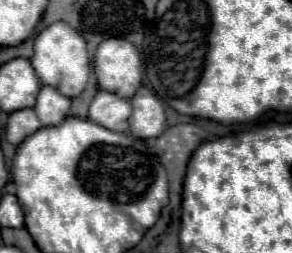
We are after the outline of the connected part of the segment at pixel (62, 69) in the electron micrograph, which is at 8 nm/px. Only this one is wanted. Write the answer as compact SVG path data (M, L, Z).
M54 22L36 36L34 56L30 62L32 62L40 82L58 88L64 96L70 96L70 98L80 96L82 90L86 88L88 74L90 74L90 58L88 58L86 40L66 22Z

